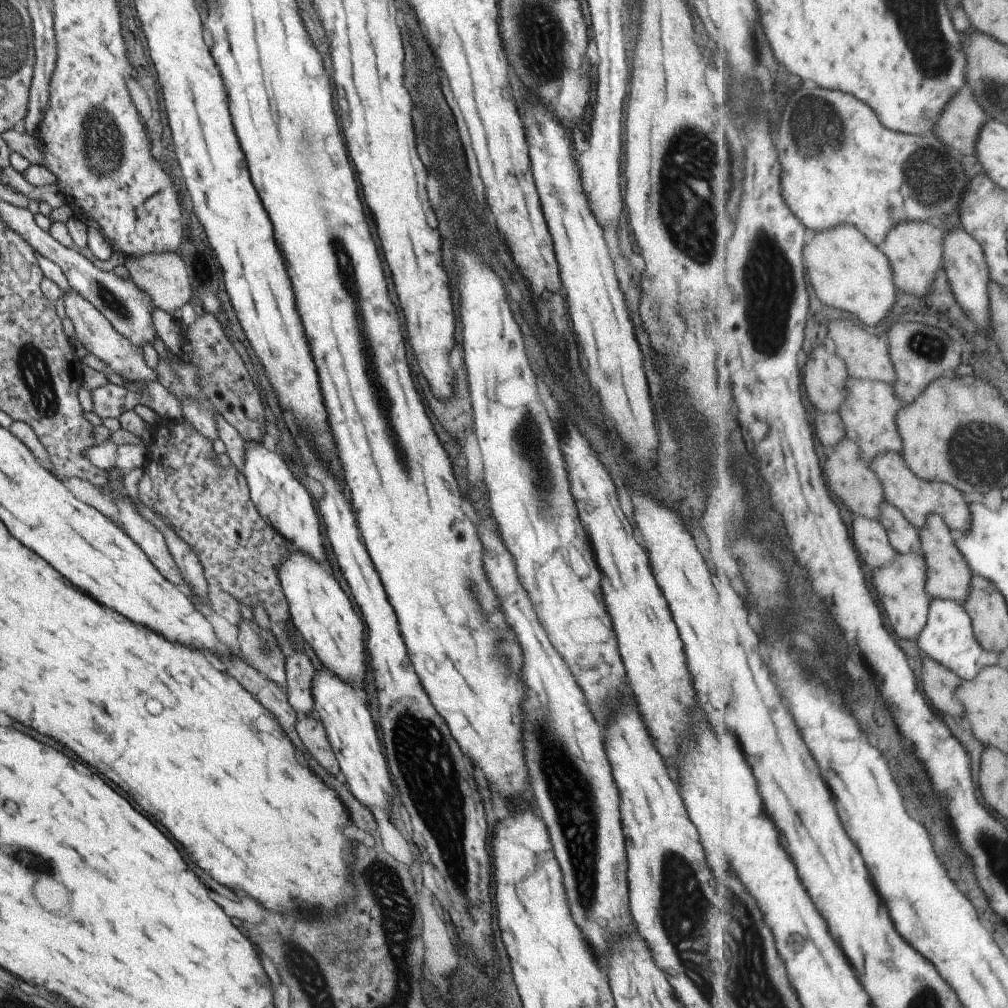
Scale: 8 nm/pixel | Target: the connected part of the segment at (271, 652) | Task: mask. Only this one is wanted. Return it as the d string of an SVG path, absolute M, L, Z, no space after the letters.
M242 618L237 624L237 636L235 637L235 646L238 652L241 652L248 665L251 665L257 672L266 676L267 679L272 680L279 686L286 686L286 672L284 667L284 660L274 634L270 630L260 628L255 621L247 621Z

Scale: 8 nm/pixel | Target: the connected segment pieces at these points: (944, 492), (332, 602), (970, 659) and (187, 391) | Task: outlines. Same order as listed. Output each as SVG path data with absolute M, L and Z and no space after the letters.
M881 453L872 460L870 467L884 486L886 500L893 503L905 515L905 518L913 523L913 526L920 529L928 521L928 516L933 513L944 518L957 535L969 530L972 521L970 504L963 498L961 494L963 492L957 487L943 481L922 479L908 467L908 463L899 453Z
M288 548L288 554L278 566L278 579L286 598L290 622L302 640L313 650L320 664L340 678L345 683L357 690L365 686L365 652L363 652L363 624L364 622L355 615L349 598L345 596L339 584L333 579L327 564L315 562L307 555Z
M936 598L932 600L928 624L920 632L916 643L919 646L919 653L941 661L963 681L977 677L985 666L999 664L999 660L1001 660L999 651L987 650L979 642L968 610L961 602L953 599Z
M156 335L156 340L151 346L158 353L158 365L154 370L157 382L171 391L181 403L181 421L187 421L199 434L213 442L217 437L217 428L213 420L213 413L216 412L205 395L200 392L200 383L196 378L194 367L185 359L178 357L179 367L171 372L167 360L171 358L165 352L165 346Z

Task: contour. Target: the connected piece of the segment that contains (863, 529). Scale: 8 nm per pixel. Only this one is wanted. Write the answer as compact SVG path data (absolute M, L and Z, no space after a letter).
M852 513L852 538L869 568L881 568L889 565L897 551L889 540L885 527L877 520Z

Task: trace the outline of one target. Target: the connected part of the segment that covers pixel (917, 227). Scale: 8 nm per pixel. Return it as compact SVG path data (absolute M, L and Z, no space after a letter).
M905 221L896 224L878 246L892 262L897 288L925 296L935 280L935 272L944 268L944 235L946 229L929 221Z

